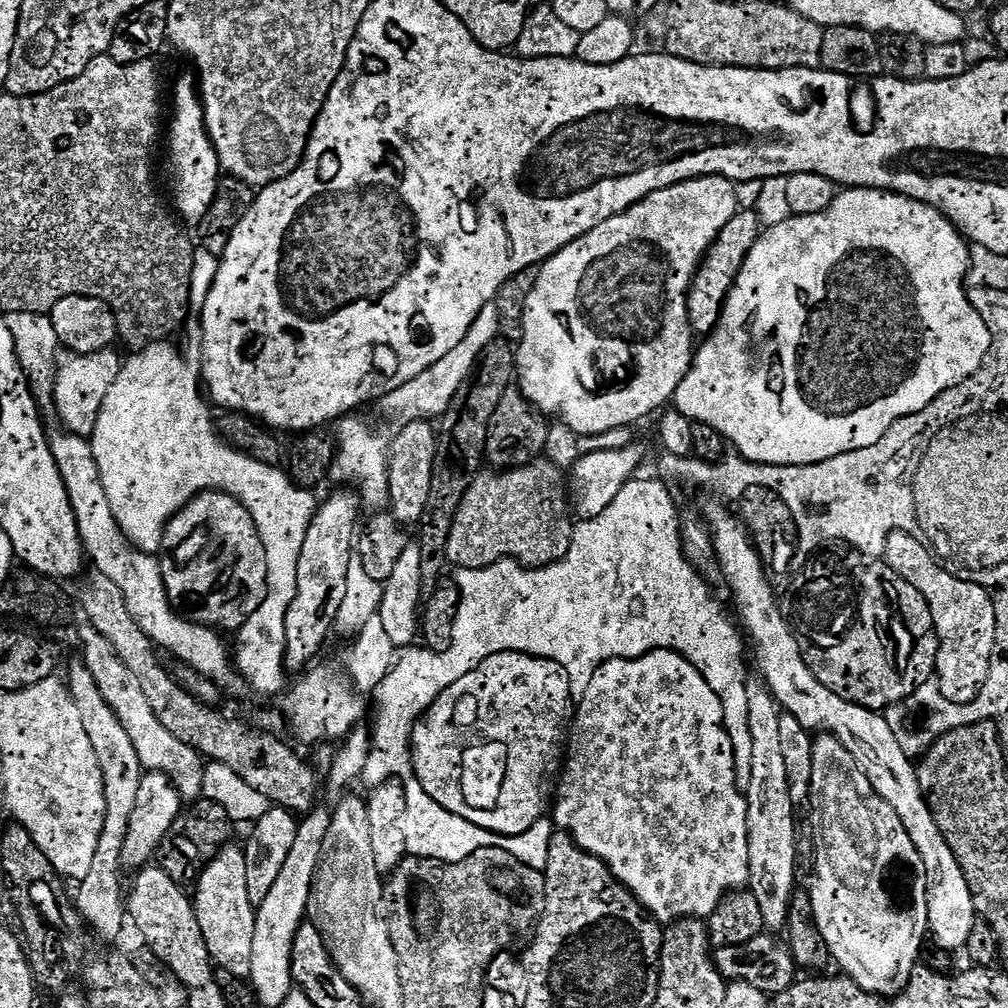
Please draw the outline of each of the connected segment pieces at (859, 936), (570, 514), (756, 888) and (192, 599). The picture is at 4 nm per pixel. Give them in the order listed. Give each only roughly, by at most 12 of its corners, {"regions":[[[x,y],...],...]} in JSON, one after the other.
{"regions":[[[838,737],[812,741],[814,918],[839,971],[896,998],[928,883]],[[541,458],[488,466],[458,506],[457,569],[568,553],[566,476]],[[748,680],[747,887],[765,929],[785,927],[796,808],[779,702]],[[193,498],[158,559],[169,601],[239,629],[266,598],[246,506]]]}

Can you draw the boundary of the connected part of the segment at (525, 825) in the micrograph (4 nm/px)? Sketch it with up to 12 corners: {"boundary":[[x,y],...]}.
{"boundary":[[499,652],[416,721],[438,806],[501,838],[545,819],[568,671]]}

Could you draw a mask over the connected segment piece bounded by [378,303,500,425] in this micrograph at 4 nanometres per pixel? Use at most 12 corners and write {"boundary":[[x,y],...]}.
{"boundary":[[487,304],[466,338],[378,408],[406,425],[439,417],[467,384],[478,354],[497,339]]}

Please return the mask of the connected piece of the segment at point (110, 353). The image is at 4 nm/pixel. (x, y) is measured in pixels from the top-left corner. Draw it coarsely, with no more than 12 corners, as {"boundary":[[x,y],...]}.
{"boundary":[[111,347],[57,353],[53,405],[71,435],[88,438],[120,372]]}

